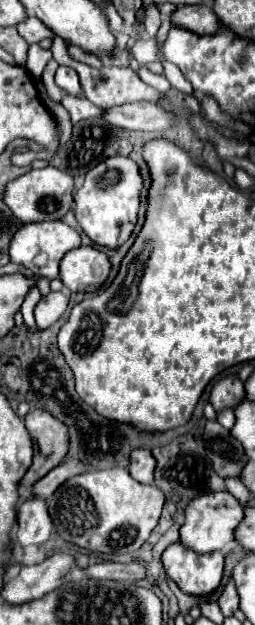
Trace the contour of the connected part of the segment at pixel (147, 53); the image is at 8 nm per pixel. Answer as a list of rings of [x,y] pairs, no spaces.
[[[142,39],[142,41],[138,41],[136,45],[134,45],[134,49],[132,49],[132,55],[142,63],[142,65],[146,65],[146,63],[150,63],[150,61],[158,61],[158,45],[154,43],[154,39]]]

